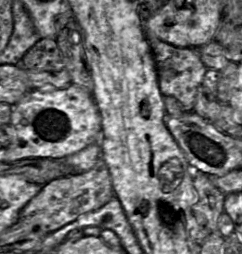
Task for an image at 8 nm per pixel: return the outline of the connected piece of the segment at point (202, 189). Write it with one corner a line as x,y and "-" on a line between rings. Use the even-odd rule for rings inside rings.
192,170
193,186
197,194
194,212
200,212
207,220
212,232
218,233
218,220
224,212
225,194
213,183
210,176

